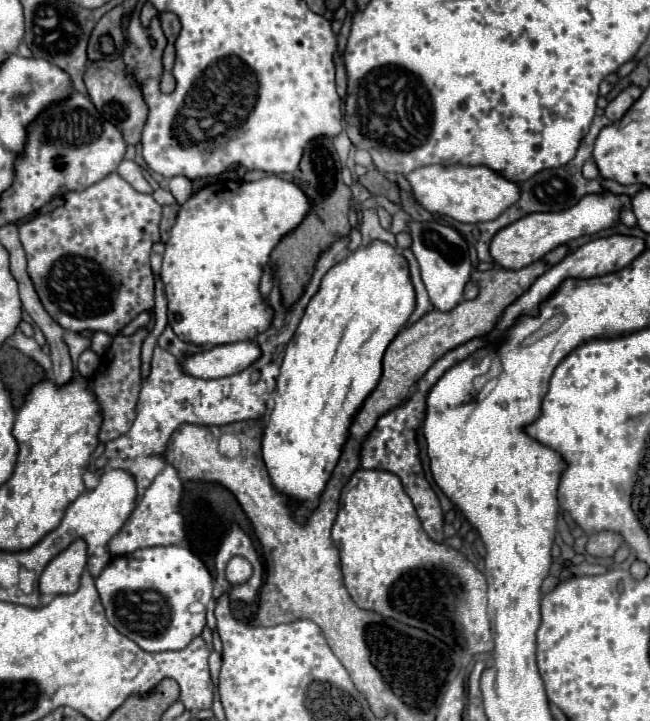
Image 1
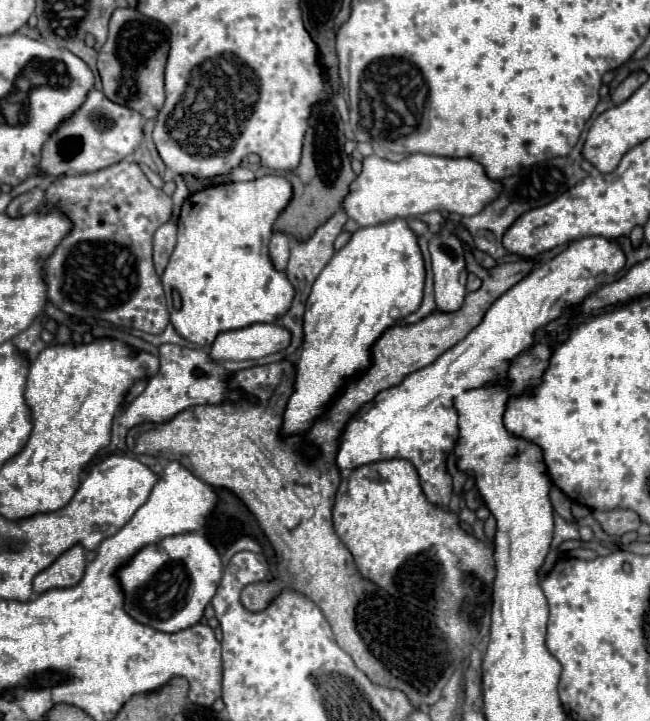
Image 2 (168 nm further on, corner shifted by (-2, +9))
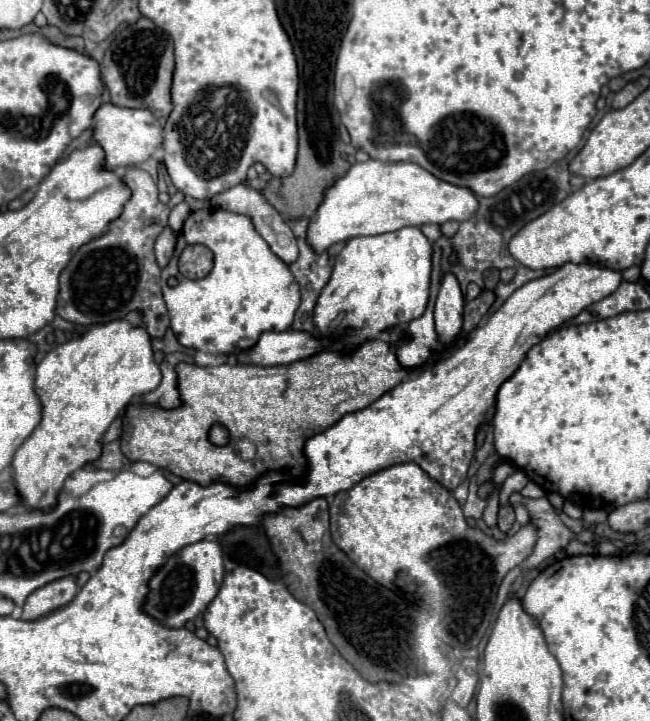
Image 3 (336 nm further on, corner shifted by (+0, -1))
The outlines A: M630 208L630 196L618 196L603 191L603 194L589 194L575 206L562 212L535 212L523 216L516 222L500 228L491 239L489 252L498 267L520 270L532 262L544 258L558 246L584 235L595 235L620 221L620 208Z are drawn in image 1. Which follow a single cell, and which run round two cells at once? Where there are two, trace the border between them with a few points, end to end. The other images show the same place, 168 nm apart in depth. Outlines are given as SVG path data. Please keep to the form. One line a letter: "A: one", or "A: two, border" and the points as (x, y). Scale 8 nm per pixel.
A: one

